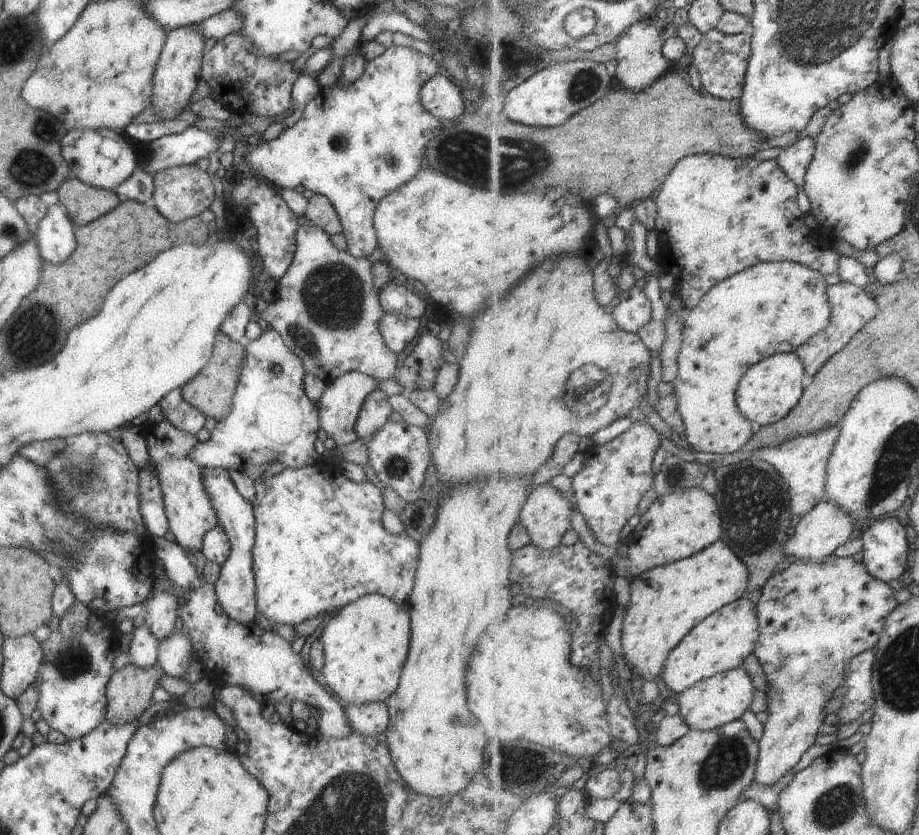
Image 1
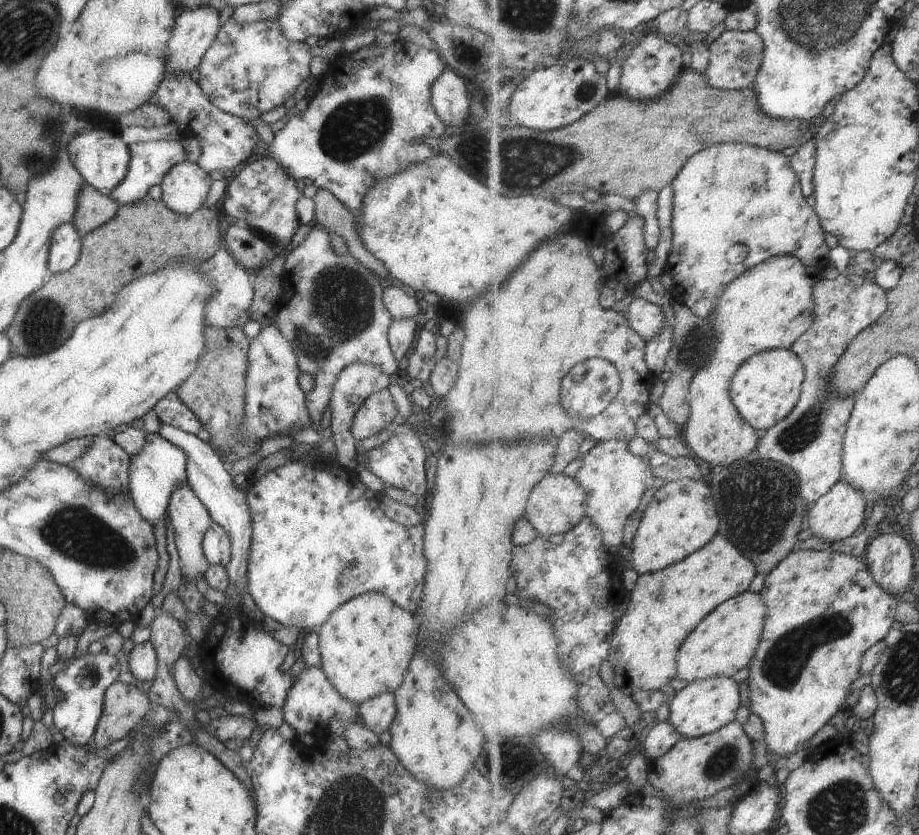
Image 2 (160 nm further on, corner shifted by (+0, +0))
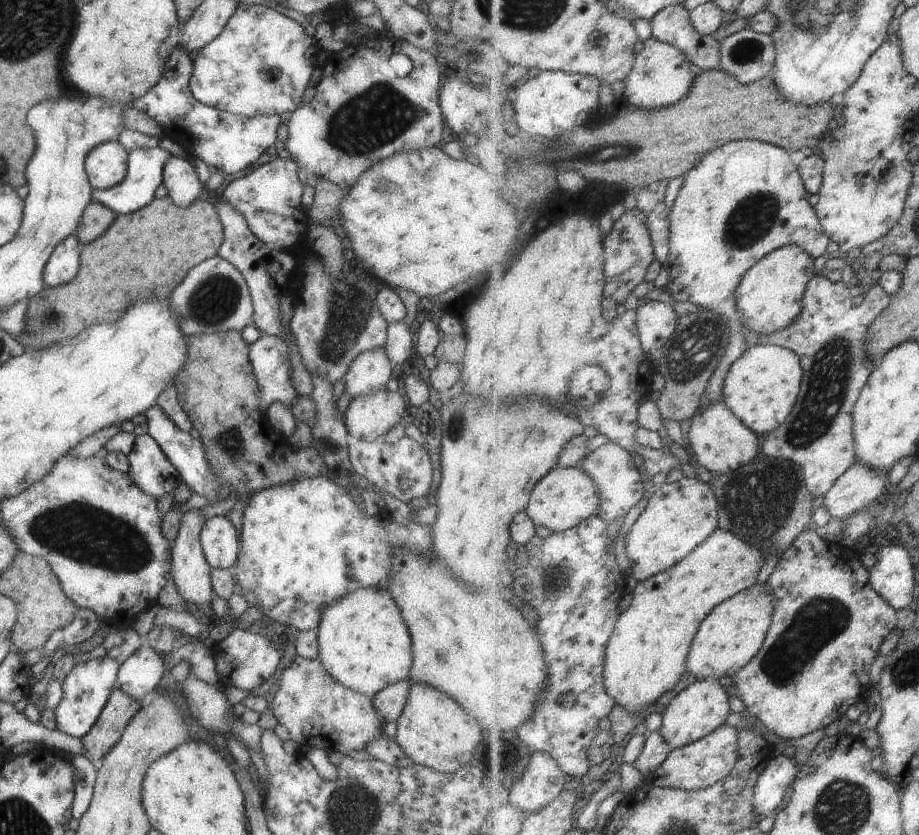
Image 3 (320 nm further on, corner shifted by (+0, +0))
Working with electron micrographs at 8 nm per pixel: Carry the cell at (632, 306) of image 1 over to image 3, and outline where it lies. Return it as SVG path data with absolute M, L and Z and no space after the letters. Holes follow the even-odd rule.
M648 301L639 306L637 330L649 357L655 357L657 350L661 350L669 342L669 338L677 330L677 320L679 316L671 304Z

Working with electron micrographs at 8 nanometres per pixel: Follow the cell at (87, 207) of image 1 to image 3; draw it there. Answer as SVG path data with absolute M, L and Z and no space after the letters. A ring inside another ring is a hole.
M89 200L73 234L81 245L87 244L105 232L116 216L117 214L113 210L109 210L103 204Z

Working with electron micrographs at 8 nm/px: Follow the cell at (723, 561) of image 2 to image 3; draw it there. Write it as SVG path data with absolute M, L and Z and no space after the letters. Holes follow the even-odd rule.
M718 527L713 536L701 544L688 558L666 572L645 581L639 581L632 593L632 602L617 620L616 632L608 643L605 660L605 690L616 704L639 714L655 704L663 694L673 690L683 674L688 672L688 655L697 632L713 610L742 591L757 585L757 576L764 557L759 548L749 546L733 532Z

